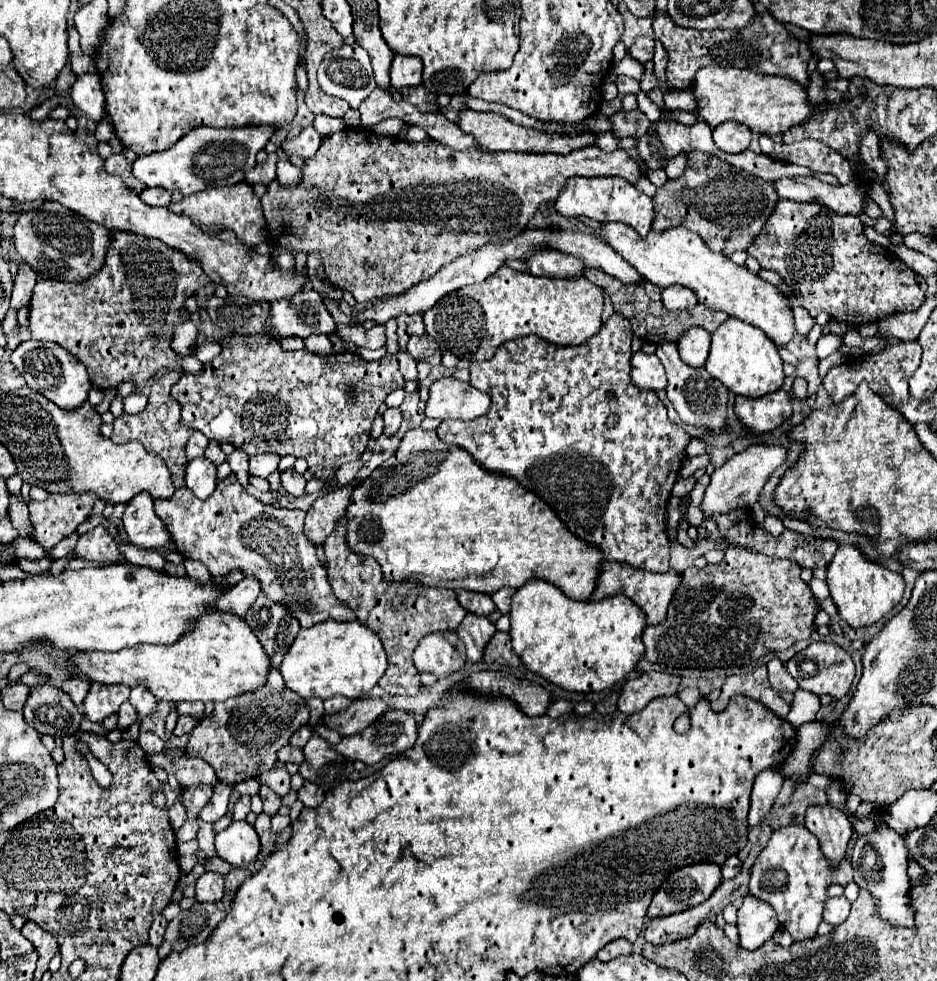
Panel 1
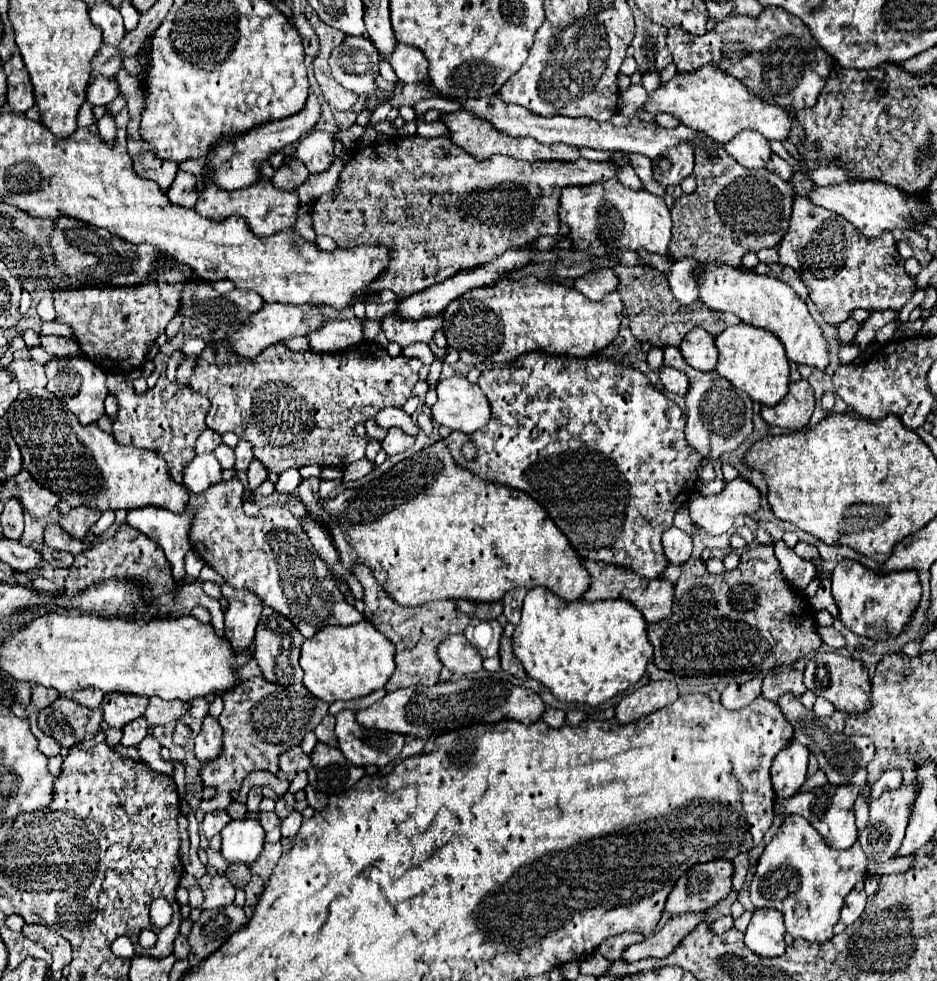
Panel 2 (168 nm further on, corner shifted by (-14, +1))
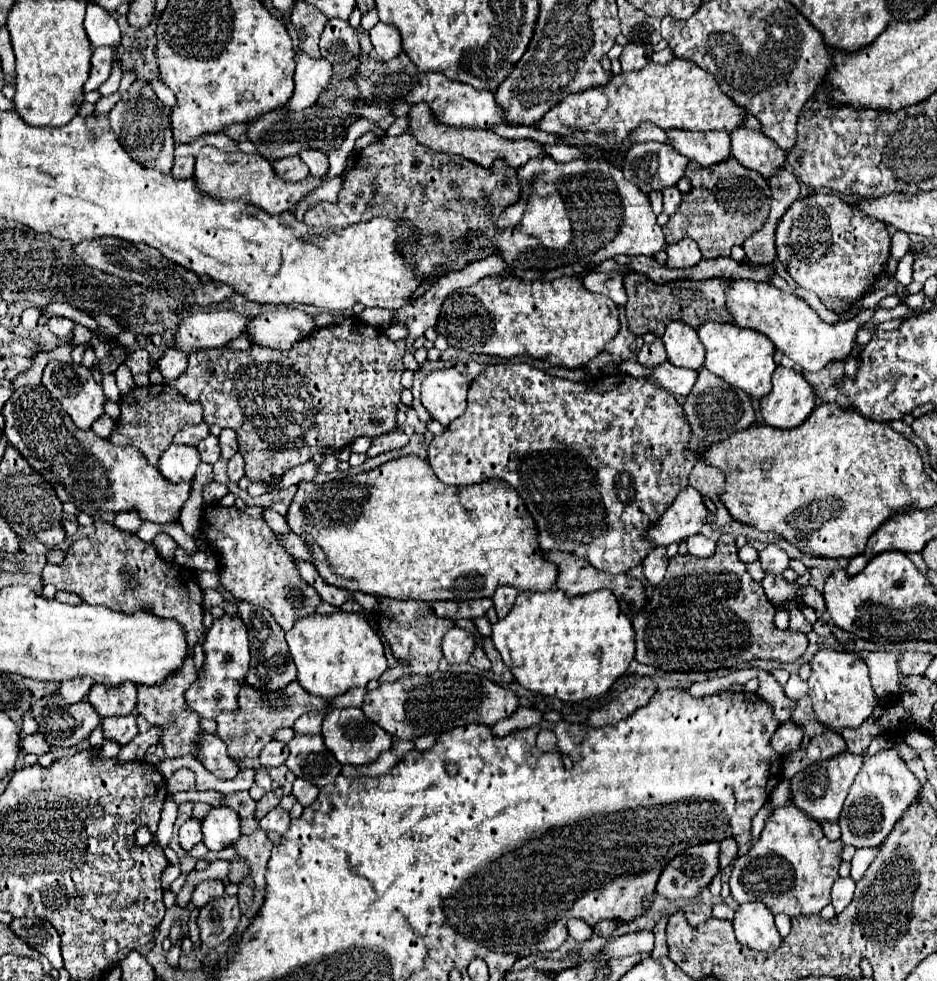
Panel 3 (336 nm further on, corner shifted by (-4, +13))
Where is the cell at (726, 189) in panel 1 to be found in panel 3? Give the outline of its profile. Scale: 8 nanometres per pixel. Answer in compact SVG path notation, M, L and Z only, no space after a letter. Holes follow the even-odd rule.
M729 158L709 168L689 162L685 176L691 180L691 194L683 194L683 200L677 212L669 218L663 234L667 244L675 244L681 238L691 238L697 242L703 258L729 256L735 244L743 244L753 232L757 232L767 216L771 206L771 192L767 180L753 170L743 168L737 160Z

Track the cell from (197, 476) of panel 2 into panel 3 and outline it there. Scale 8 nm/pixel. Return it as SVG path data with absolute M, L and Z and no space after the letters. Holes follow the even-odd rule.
M171 444L161 454L161 460L157 462L157 470L161 472L163 478L171 480L173 484L179 484L179 482L191 482L199 464L201 460L197 456L197 448Z

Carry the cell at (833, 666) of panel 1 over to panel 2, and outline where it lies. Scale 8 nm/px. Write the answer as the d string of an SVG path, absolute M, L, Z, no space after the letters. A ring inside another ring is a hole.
M819 652L819 654L815 654L815 658L811 658L807 662L805 672L803 672L803 682L817 696L833 702L833 706L839 712L859 714L859 712L865 712L869 708L869 692L871 692L869 674L867 674L865 664L859 660L845 658L845 656L835 654L835 652Z

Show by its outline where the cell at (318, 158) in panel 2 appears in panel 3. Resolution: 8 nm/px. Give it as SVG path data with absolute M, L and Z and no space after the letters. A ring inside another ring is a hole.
M301 150L299 156L301 156L301 160L309 166L311 174L313 174L315 178L323 178L323 176L327 174L329 162L327 162L327 156L325 156L323 152L319 152L319 150Z

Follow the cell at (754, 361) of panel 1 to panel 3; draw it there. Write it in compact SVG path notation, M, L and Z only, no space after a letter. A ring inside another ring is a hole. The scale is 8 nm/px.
M705 322L697 328L699 340L705 346L705 368L731 384L747 392L751 398L763 398L771 392L771 374L777 368L773 362L773 342L763 336L761 332L739 328L735 324L719 324L719 322Z

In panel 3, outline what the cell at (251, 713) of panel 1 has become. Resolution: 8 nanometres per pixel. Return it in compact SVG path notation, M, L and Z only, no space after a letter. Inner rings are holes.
M291 682L285 690L271 692L271 694L267 694L267 692L263 694L263 692L253 690L247 684L243 684L243 688L239 692L239 710L219 714L217 734L219 734L219 738L225 738L227 752L235 762L239 762L243 758L257 758L261 748L271 742L271 736L275 730L293 726L293 722L299 716L303 716L311 710L327 710L327 708L329 708L329 700L321 700L321 698L305 692L297 682Z

